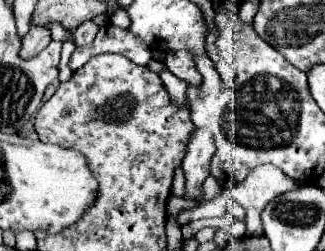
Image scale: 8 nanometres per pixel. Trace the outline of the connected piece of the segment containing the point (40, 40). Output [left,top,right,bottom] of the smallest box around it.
[22,26,50,58]

